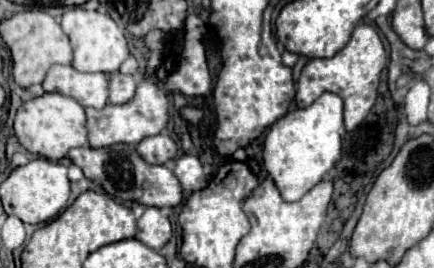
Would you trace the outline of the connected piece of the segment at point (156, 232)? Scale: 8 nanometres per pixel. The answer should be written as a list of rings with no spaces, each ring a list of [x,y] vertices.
[[[146,207],[144,215],[138,219],[138,231],[136,239],[152,249],[162,249],[172,235],[170,221],[158,207]]]

